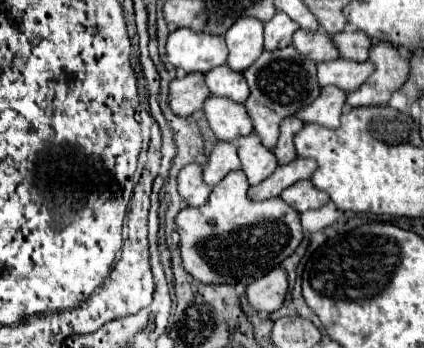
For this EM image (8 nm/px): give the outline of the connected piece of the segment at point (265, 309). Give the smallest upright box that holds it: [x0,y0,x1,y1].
[246,268,288,316]

